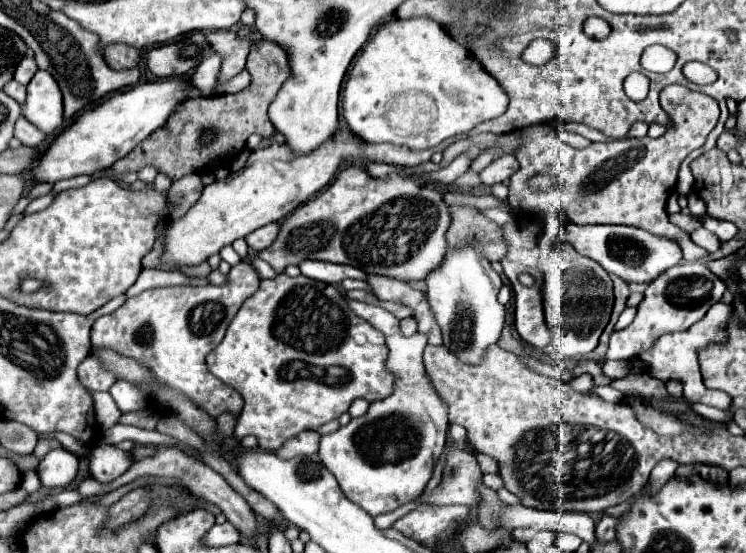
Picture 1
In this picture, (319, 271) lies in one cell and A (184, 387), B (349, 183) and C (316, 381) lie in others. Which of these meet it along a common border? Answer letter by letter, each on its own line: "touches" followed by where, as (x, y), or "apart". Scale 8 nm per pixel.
A: apart
B: touches (334, 263)
C: touches (316, 279)

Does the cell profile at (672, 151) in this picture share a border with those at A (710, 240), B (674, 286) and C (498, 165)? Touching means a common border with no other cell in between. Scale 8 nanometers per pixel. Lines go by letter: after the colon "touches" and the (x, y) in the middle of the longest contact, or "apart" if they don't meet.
A: touches (697, 244)
B: touches (693, 261)
C: touches (518, 164)

